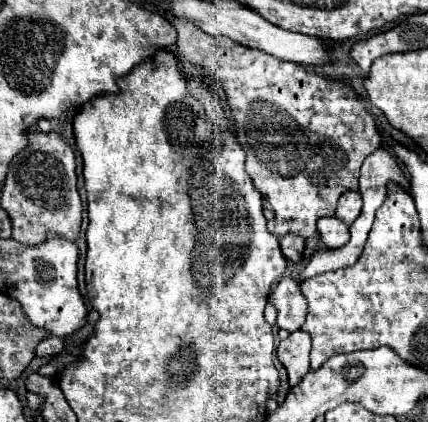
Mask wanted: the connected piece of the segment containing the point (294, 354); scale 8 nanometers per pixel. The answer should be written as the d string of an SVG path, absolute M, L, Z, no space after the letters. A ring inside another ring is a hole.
M302 330L292 332L286 340L278 344L278 360L288 370L290 386L296 386L300 378L310 370L310 336Z

